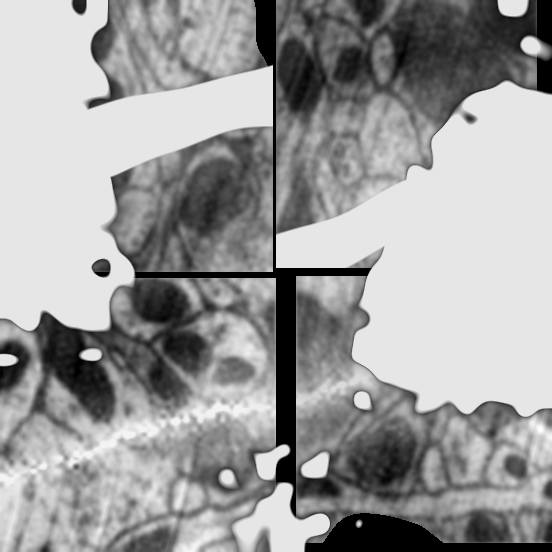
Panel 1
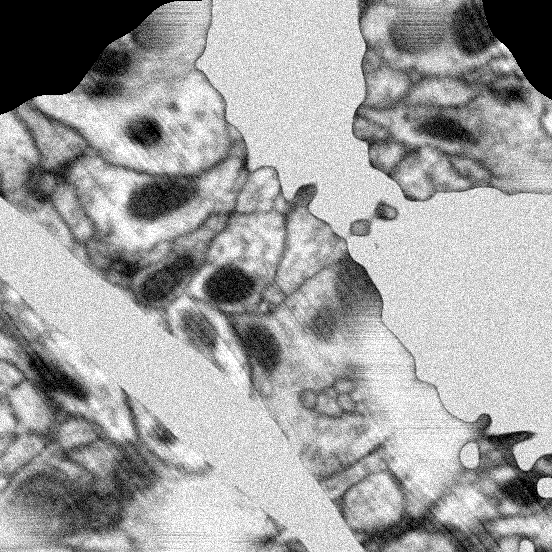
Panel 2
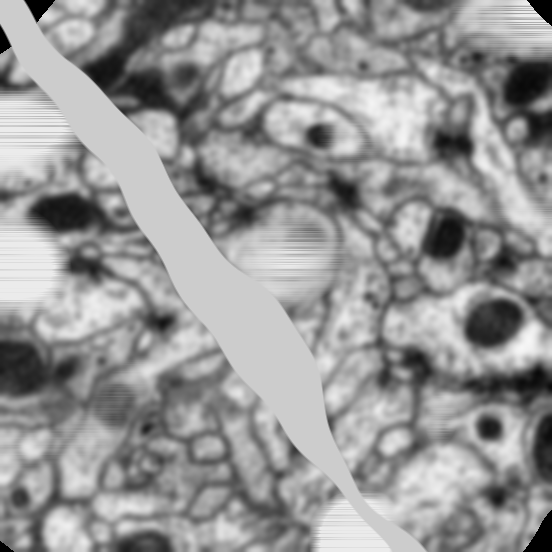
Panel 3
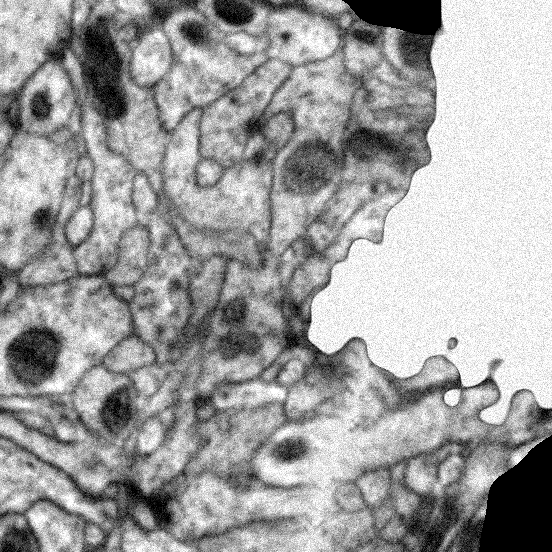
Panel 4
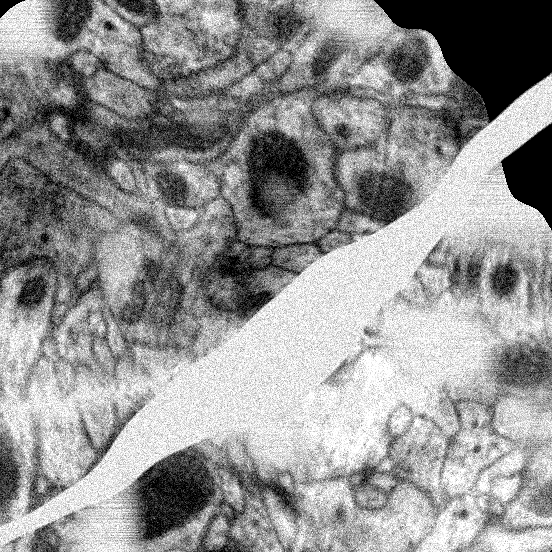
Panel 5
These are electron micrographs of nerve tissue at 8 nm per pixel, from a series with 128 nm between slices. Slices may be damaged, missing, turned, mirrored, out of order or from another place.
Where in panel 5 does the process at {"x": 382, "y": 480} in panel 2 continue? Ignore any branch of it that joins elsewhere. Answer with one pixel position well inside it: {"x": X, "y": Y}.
{"x": 64, "y": 454}

